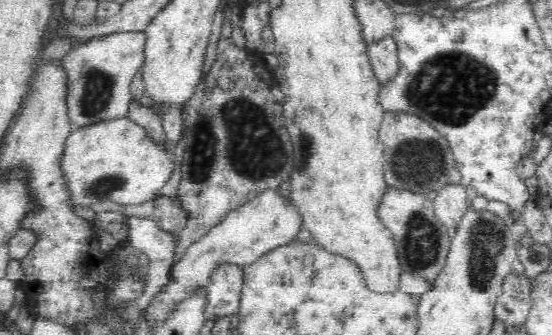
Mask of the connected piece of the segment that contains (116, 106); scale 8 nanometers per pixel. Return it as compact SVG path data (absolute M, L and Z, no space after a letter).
M141 31L111 34L77 45L59 60L59 68L65 74L64 102L72 130L127 116L132 96L130 83L142 68L143 58L144 34Z

